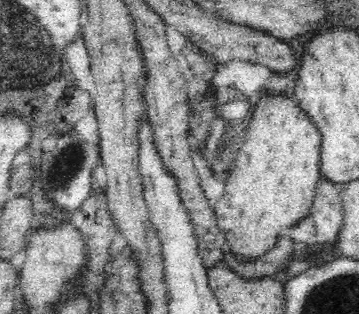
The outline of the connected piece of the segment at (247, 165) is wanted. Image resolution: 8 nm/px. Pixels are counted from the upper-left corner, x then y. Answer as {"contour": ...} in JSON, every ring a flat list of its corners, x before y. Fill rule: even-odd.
{"contour":[[272,93,258,98,256,109,249,121,248,137,237,153,237,160,226,180,226,193,213,211,217,227,226,238,227,255,239,263,254,263,265,258,278,245,282,230,296,229,310,217,317,183,321,179,322,136,304,115,295,97,284,98]]}

